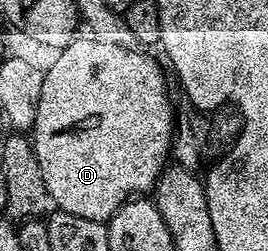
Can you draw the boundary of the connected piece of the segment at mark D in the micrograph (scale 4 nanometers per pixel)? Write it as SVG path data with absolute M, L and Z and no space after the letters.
M97 37L85 38L75 38L53 56L50 68L45 68L32 142L51 204L64 213L106 223L130 199L155 190L172 155L176 114L170 104L163 64L150 56L153 54L134 47L104 45Z

